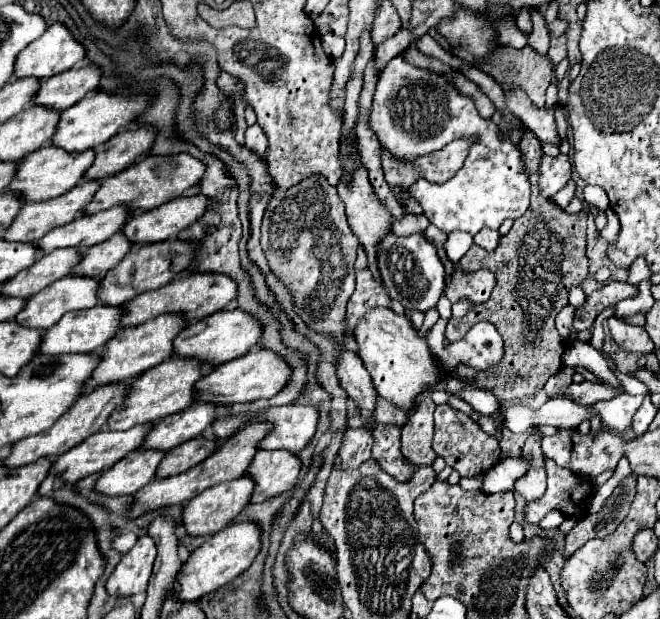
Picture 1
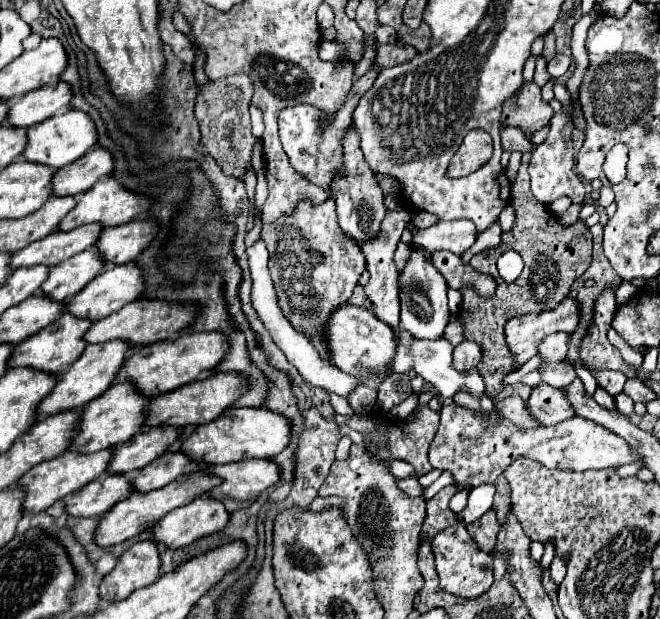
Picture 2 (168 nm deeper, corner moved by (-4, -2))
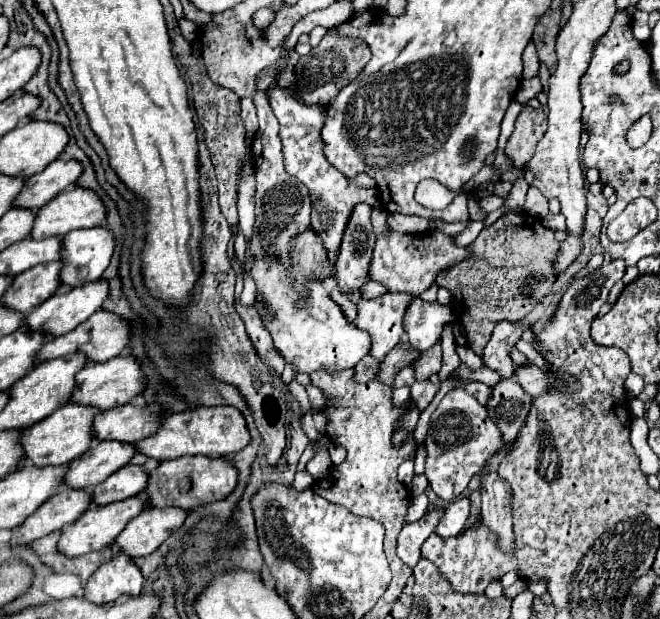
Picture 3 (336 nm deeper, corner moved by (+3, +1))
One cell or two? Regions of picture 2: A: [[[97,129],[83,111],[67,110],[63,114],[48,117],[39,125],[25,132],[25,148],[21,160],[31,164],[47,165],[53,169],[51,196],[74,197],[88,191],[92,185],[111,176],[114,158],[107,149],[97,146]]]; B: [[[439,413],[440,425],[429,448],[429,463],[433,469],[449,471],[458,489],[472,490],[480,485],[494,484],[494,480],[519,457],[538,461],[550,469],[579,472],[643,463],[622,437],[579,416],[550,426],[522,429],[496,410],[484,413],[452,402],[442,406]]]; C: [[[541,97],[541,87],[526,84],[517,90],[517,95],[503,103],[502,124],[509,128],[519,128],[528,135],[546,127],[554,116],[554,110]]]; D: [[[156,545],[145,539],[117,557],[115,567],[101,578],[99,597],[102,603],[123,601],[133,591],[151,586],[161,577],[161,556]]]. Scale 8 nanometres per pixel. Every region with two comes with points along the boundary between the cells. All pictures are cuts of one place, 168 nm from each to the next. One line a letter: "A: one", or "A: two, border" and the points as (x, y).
A: two, border (96, 146), (90, 148), (70, 164), (54, 170)
B: one
C: one
D: one

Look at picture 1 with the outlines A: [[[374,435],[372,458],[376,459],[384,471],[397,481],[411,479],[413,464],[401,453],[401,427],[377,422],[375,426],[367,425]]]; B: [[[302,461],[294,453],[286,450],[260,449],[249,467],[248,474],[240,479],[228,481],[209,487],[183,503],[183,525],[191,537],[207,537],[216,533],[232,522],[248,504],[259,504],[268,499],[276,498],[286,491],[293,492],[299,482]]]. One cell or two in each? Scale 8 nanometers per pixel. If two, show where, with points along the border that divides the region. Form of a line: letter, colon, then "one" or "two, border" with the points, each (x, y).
A: one
B: two, border (248, 474), (255, 482), (255, 488), (250, 498), (251, 503)

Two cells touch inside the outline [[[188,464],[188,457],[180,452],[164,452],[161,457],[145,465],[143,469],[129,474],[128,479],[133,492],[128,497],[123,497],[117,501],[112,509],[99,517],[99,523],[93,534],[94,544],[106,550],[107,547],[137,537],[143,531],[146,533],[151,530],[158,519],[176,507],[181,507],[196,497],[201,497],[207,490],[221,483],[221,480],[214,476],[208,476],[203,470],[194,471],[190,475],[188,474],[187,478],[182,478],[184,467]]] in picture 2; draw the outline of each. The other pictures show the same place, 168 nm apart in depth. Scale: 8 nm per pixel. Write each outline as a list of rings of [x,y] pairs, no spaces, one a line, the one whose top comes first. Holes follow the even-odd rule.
[[[180,452],[167,453],[128,475],[135,493],[146,493],[168,485],[171,481],[182,478],[184,467],[189,464],[188,457]]]
[[[203,470],[194,471],[188,474],[187,478],[180,478],[175,481],[171,481],[168,485],[160,487],[154,491],[148,491],[146,493],[132,492],[128,497],[123,497],[120,501],[117,501],[116,505],[113,505],[112,509],[109,509],[107,513],[99,517],[99,523],[93,534],[93,541],[95,545],[106,550],[107,547],[118,545],[123,541],[132,539],[147,531],[150,531],[154,523],[158,521],[164,515],[170,513],[170,511],[186,505],[201,497],[213,486],[218,486],[221,480],[214,476],[208,476]]]

